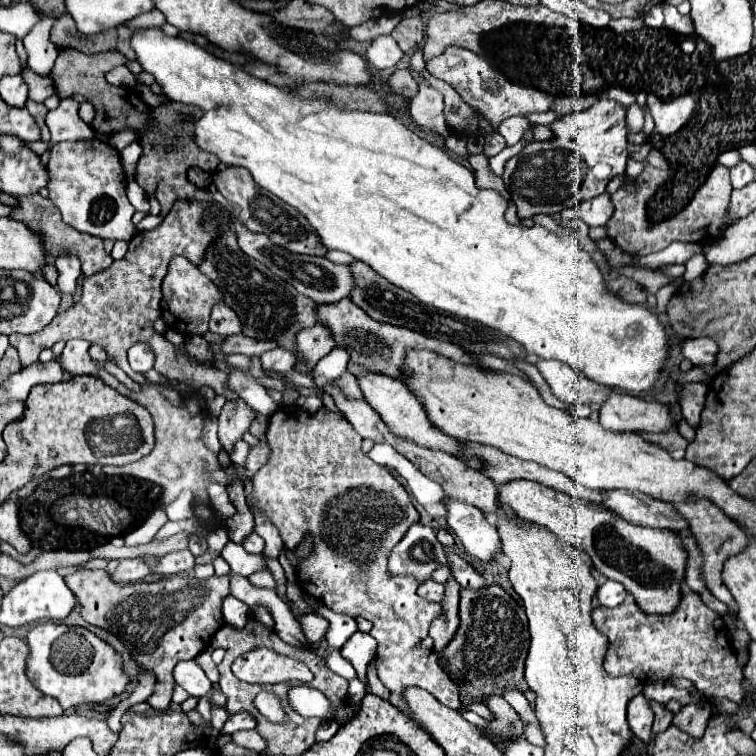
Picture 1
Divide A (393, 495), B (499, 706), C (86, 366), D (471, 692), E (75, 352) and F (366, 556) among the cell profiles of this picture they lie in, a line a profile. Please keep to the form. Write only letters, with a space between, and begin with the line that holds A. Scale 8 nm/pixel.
A F
B
C E
D

